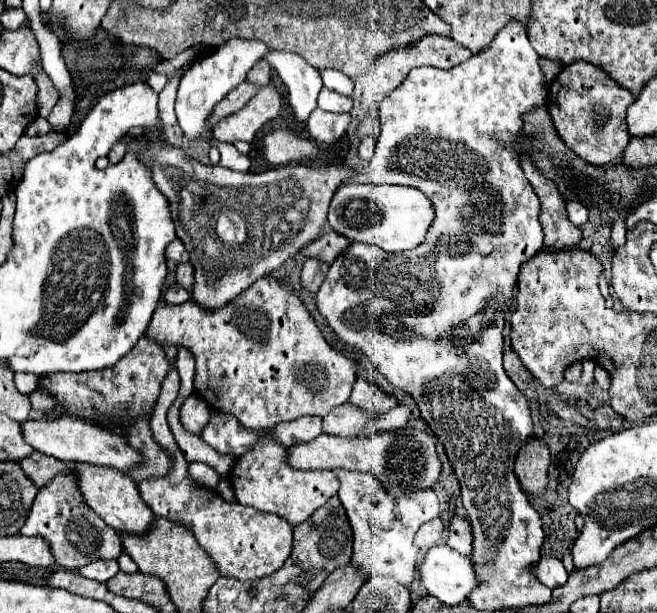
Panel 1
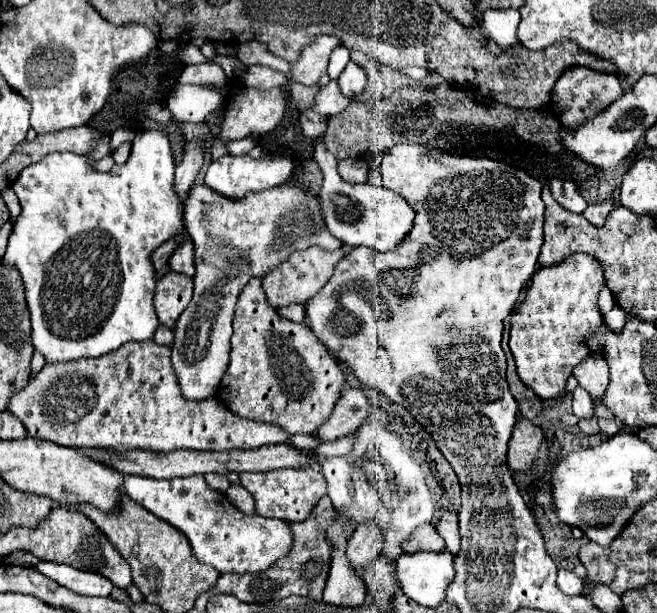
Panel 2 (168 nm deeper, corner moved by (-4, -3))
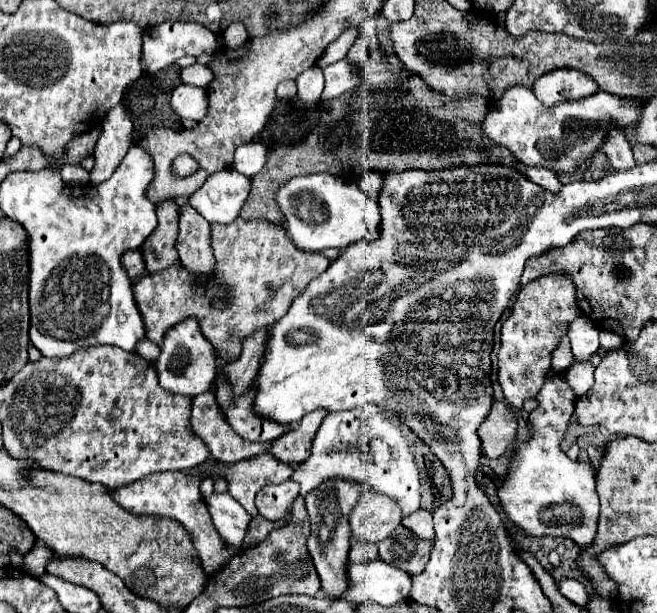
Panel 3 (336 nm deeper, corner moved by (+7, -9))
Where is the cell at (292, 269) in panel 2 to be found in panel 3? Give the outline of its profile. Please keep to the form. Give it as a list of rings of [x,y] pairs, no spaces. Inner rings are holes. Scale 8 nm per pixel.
[[[238,218],[232,224],[212,224],[212,250],[216,256],[216,268],[208,276],[208,290],[206,274],[196,276],[184,266],[146,274],[134,284],[134,300],[144,318],[146,336],[158,346],[162,346],[162,336],[168,328],[186,316],[196,316],[202,334],[214,344],[218,358],[236,360],[240,356],[240,340],[278,322],[280,316],[288,312],[294,298],[330,266],[330,260],[318,252],[296,250],[296,246],[288,242],[282,226],[262,220],[246,222]],[[218,282],[232,288],[230,306],[222,308],[218,302],[214,294]]]

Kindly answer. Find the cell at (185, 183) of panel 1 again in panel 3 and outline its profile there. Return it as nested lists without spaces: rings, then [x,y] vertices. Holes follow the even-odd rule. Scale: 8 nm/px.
[[[184,318],[184,322],[178,322],[172,326],[172,330],[166,332],[162,352],[158,360],[154,362],[154,368],[158,372],[160,386],[172,394],[182,394],[188,398],[194,398],[214,384],[218,364],[216,364],[216,352],[214,346],[200,334],[200,322],[196,318]]]

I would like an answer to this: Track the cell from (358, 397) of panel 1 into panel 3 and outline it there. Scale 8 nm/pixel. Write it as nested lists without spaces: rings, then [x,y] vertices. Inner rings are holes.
[[[314,410],[312,414],[306,414],[296,426],[292,426],[284,436],[280,436],[276,442],[272,442],[270,454],[274,454],[282,462],[304,462],[312,448],[312,438],[316,436],[316,430],[320,428],[320,422],[328,416],[328,410]]]

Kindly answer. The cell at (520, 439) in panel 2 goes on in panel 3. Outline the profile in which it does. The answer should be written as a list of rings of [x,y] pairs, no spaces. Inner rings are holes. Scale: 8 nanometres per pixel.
[[[494,402],[490,416],[480,426],[480,440],[482,440],[482,452],[496,460],[500,458],[508,446],[516,440],[518,424],[512,414],[512,410],[504,402]]]

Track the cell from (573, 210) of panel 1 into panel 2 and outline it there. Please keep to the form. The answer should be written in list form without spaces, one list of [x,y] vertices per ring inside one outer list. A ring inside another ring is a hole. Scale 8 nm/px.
[[[549,178],[547,180],[549,190],[553,194],[553,198],[567,210],[581,214],[587,208],[585,198],[579,194],[577,184],[573,184],[571,180],[561,180],[561,178]]]

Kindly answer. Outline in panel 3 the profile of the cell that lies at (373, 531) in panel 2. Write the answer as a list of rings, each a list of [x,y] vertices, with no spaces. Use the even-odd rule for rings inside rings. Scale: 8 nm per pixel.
[[[364,490],[350,514],[350,532],[358,542],[378,544],[400,524],[400,508],[382,494]]]

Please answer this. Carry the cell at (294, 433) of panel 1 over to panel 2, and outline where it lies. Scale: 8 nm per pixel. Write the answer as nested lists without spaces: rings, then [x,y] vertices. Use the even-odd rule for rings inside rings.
[[[127,342],[119,350],[99,358],[79,358],[73,362],[45,364],[29,384],[15,392],[7,404],[31,438],[49,440],[61,446],[79,450],[111,450],[113,454],[125,454],[129,450],[149,452],[173,452],[173,450],[251,450],[263,444],[285,444],[289,434],[273,424],[259,424],[235,416],[229,408],[219,404],[215,398],[187,400],[183,398],[177,376],[169,360],[171,348],[149,342]]]

